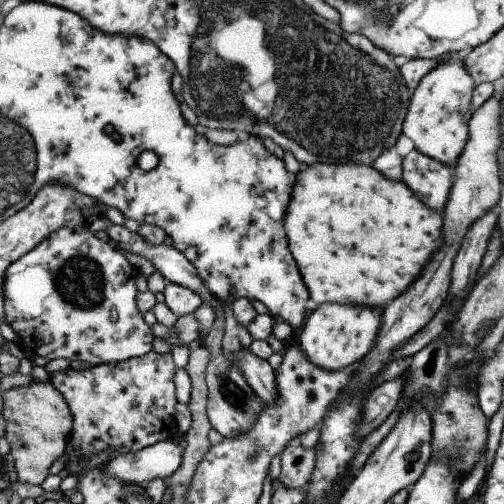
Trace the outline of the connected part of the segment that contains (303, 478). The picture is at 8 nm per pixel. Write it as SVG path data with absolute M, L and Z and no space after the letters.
M294 441L280 458L282 473L279 480L285 487L299 489L310 483L314 468L313 448L305 449Z

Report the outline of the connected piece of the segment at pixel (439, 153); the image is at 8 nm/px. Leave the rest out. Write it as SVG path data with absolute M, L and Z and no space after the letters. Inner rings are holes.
M441 57L436 68L433 68L426 76L421 78L417 87L412 91L402 123L402 134L413 141L413 145L415 145L414 150L422 156L427 156L431 160L443 164L447 168L455 166L468 140L467 124L473 114L470 106L470 97L475 86L464 70L462 61L448 64L447 60L449 57Z

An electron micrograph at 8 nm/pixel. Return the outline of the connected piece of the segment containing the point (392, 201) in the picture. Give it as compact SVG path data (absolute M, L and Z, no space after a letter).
M311 164L309 168L305 166L295 179L293 199L286 213L286 232L290 244L291 253L294 260L298 262L298 268L305 278L307 289L310 290L310 300L306 305L307 311L315 311L317 307L324 303L336 303L347 305L358 305L361 307L375 308L383 310L385 304L390 304L393 298L397 298L407 290L407 286L415 281L415 278L421 274L423 266L430 262L431 254L438 252L443 245L442 234L442 214L439 211L433 211L423 205L417 196L400 180L385 180L379 176L369 166L359 166L357 164Z

